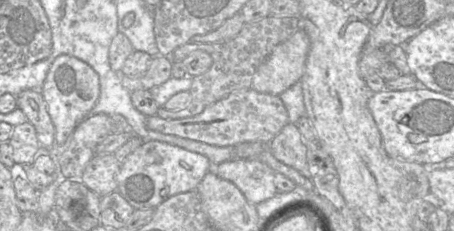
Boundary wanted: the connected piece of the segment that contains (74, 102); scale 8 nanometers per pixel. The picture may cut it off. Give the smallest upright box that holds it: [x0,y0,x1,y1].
[41,54,100,147]

